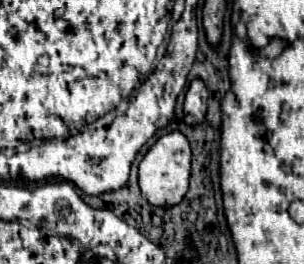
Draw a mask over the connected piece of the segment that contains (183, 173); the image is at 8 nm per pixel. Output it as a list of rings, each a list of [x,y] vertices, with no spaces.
[[[177,130],[159,136],[139,164],[141,194],[153,206],[163,206],[163,208],[175,206],[181,202],[181,198],[189,188],[189,174],[191,174],[191,148],[187,138]]]

